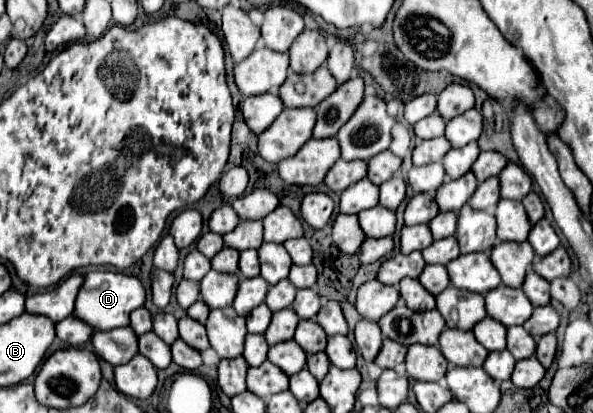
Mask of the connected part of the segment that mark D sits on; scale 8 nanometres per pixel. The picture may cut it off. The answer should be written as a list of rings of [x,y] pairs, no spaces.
[[[91,271],[77,293],[73,315],[99,331],[129,325],[129,313],[145,303],[145,289],[137,277],[129,277],[115,271]]]

